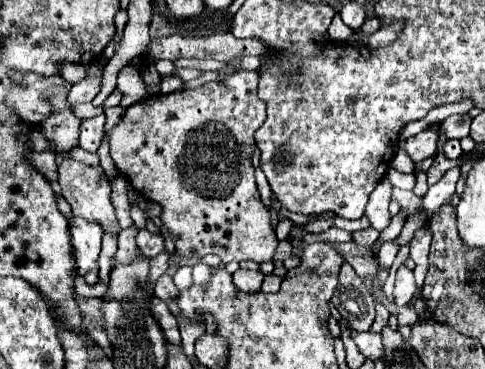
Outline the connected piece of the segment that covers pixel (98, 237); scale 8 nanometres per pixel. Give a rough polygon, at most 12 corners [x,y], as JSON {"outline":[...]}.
{"outline":[[70,218],[78,274],[98,284],[102,228]]}

